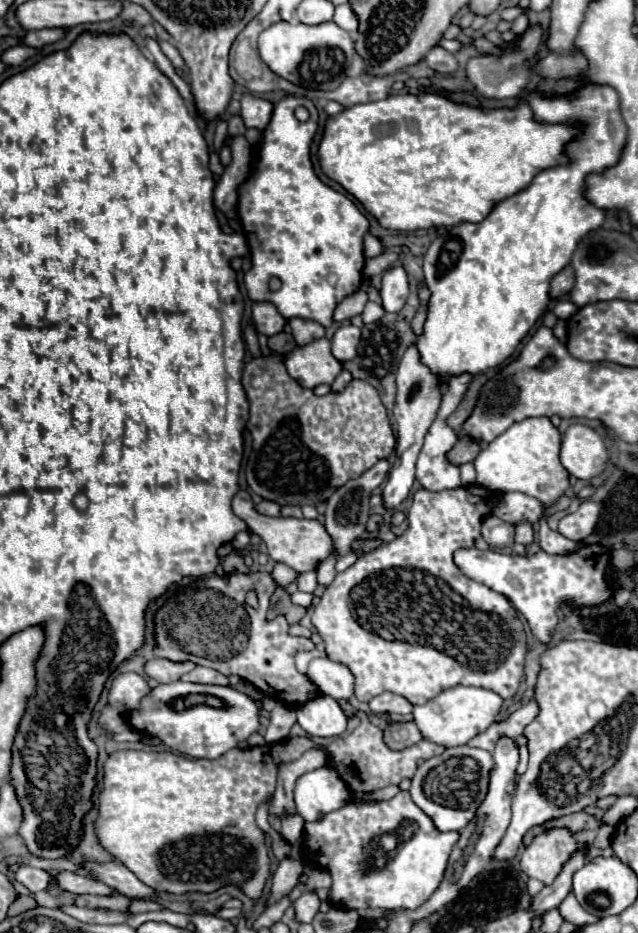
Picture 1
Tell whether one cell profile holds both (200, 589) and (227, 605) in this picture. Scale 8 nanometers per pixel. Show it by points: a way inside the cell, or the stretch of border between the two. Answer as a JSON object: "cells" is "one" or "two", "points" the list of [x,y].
{"cells":"one","points":[[214,597]]}

